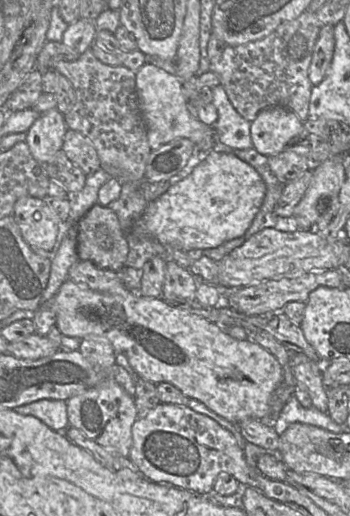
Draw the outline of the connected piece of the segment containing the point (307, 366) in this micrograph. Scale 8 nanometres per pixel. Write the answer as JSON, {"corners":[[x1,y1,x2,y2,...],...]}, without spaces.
{"corners":[[290,352,290,361,297,384,305,385,311,397,312,406,327,412,327,389,323,385,323,370,328,363,313,361,303,353]]}

